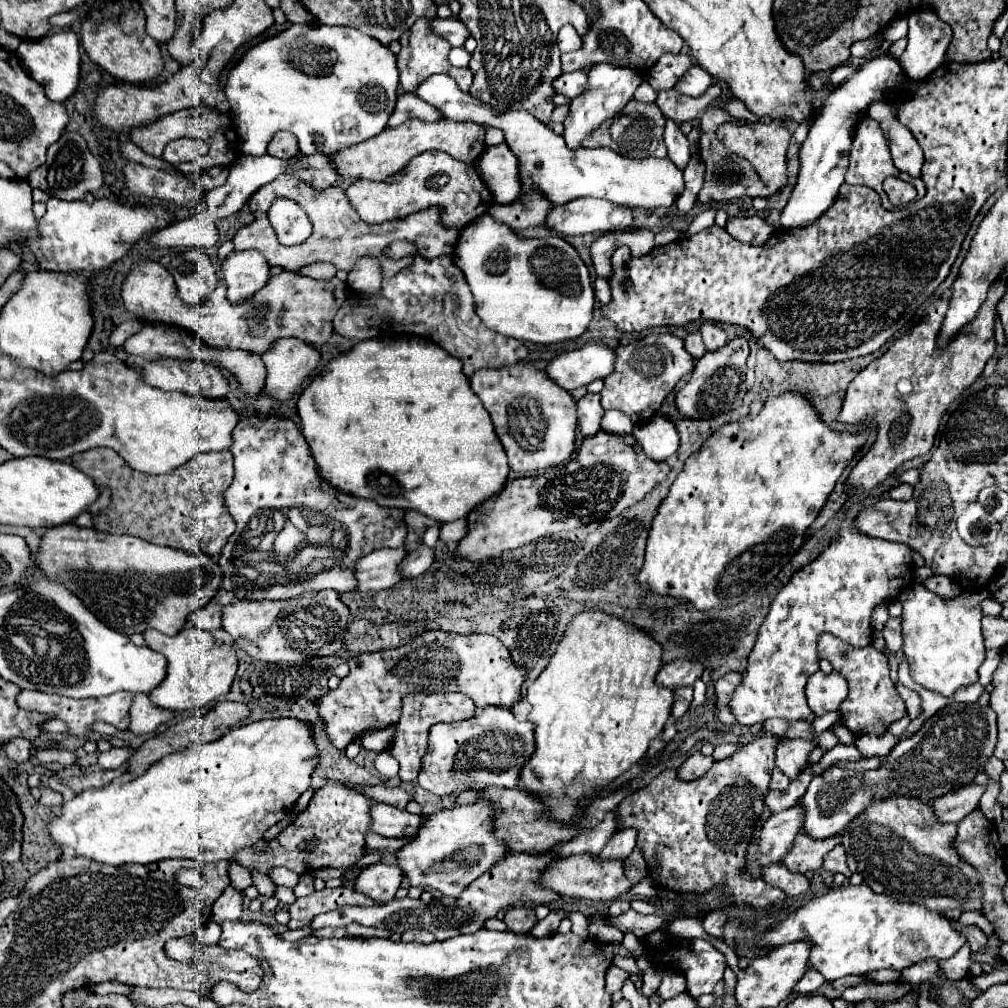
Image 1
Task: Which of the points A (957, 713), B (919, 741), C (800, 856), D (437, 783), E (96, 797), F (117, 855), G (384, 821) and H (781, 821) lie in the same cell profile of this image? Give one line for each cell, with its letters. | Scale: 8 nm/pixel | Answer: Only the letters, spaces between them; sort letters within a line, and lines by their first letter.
A B
C
D
E F
G
H

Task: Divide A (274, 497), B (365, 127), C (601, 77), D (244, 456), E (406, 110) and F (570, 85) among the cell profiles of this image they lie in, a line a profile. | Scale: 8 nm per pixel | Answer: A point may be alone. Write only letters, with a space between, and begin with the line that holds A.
A D
B
C
E
F

